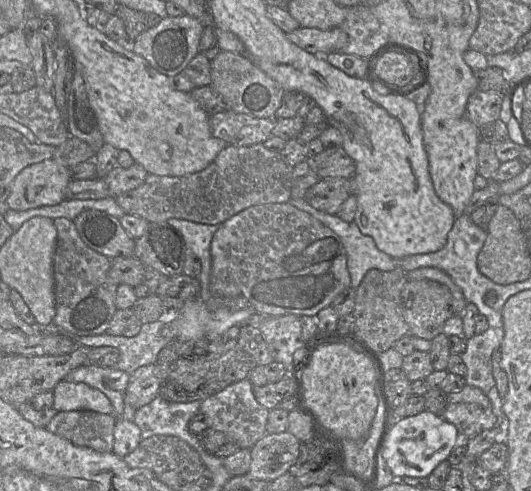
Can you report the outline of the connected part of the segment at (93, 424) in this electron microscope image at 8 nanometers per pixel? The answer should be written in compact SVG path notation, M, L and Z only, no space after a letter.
M90 410L60 411L46 427L72 444L101 453L113 452L117 417Z

